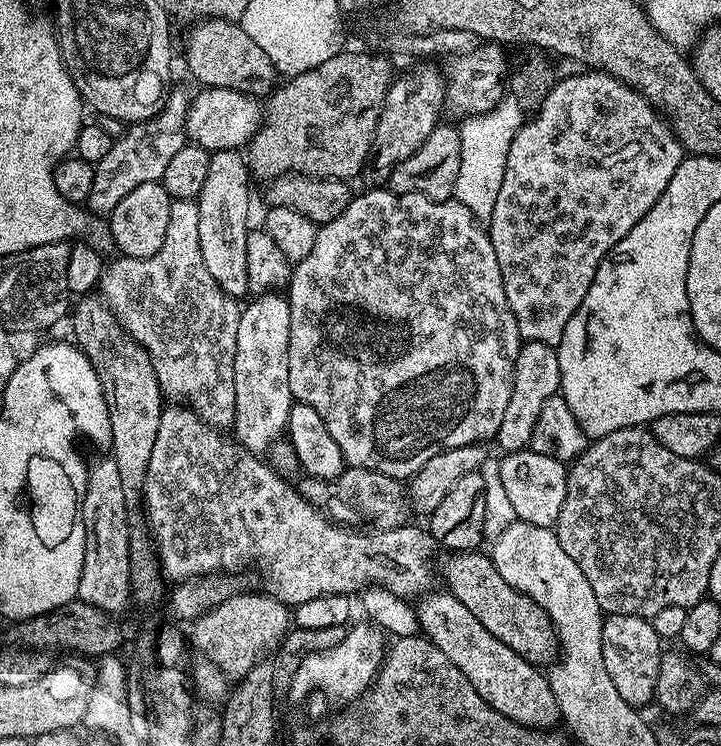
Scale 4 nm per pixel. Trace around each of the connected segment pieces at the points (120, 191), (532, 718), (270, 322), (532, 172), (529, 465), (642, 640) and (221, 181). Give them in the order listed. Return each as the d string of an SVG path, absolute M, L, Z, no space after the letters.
M171 93L160 113L129 125L125 134L113 141L109 153L94 166L93 189L84 203L91 215L107 217L135 187L143 182L158 182L163 179L171 159L188 142L184 126L189 103L187 95Z
M435 592L425 595L421 599L425 600L418 604L420 629L434 646L438 646L438 650L442 650L442 654L446 654L446 658L450 658L450 662L454 662L454 666L458 666L458 670L462 670L462 674L466 674L466 678L474 686L474 690L478 690L481 698L494 710L498 710L498 714L510 718L523 728L552 730L555 724L559 725L560 707L554 698L554 690L548 685L547 675L537 665L510 650L506 642L494 638L494 634L490 634L490 630L486 630L486 626L482 626L482 622L478 622L478 618L474 618L474 614L470 614L470 610L466 610L466 606L462 606L462 602L458 602L458 598L454 598L451 592Z
M265 293L252 298L252 301L247 305L243 305L240 321L238 322L238 342L234 350L234 422L232 428L236 432L235 439L238 441L241 449L257 454L264 454L269 451L269 448L278 440L288 427L288 415L294 403L294 397L290 390L290 366L288 365L288 351L290 350L290 306L288 305L287 295Z
M592 70L587 73L589 76L568 76L557 79L556 85L550 90L550 94L546 96L542 102L542 106L536 109L534 115L518 130L518 134L514 134L514 142L510 142L510 154L506 154L506 174L502 178L502 190L498 190L498 202L494 202L494 214L486 222L486 231L490 242L494 246L494 258L498 258L498 270L502 270L502 286L506 290L506 302L510 302L510 310L514 314L514 322L520 331L521 341L542 342L543 344L551 344L558 346L562 342L562 334L566 334L566 322L570 322L570 318L574 318L574 310L578 310L578 306L582 306L582 298L586 298L586 290L590 290L590 286L594 282L594 274L598 274L598 266L602 262L602 258L606 258L606 254L618 242L622 242L622 238L626 238L626 234L630 234L630 230L634 230L634 226L638 226L638 222L650 210L650 206L654 206L654 202L658 202L658 198L662 194L662 190L666 190L666 186L670 186L670 178L674 178L674 170L678 170L680 163L686 158L684 147L676 140L676 135L672 133L671 128L662 119L661 113L657 112L640 93L635 92L633 88L625 86L621 80L616 80L603 70Z
M531 450L510 452L500 460L500 473L502 487L506 489L510 503L514 506L516 519L525 520L534 526L555 529L558 510L562 510L562 502L566 502L568 468L565 461L546 458L546 454Z
M626 614L605 619L602 626L602 658L606 658L606 674L610 674L610 682L614 682L618 694L622 694L628 704L641 706L653 703L661 655L662 641L651 619Z
M239 151L211 153L206 186L202 186L198 197L200 205L198 242L202 242L202 258L206 262L206 270L212 268L212 236L226 236L226 242L246 242L250 231L248 180L250 181L248 165Z

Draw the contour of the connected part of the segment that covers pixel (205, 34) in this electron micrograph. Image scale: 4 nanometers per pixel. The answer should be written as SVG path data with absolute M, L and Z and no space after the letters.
M207 19L201 24L203 25L193 32L186 50L188 68L201 87L229 88L253 98L261 98L260 96L264 95L267 97L277 87L278 73L275 66L270 62L270 58L266 58L262 46L258 46L258 42L254 42L254 38L250 38L250 34L246 34L246 30L241 28L239 23Z

